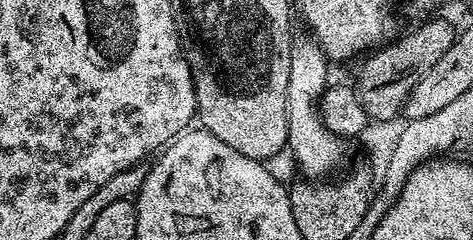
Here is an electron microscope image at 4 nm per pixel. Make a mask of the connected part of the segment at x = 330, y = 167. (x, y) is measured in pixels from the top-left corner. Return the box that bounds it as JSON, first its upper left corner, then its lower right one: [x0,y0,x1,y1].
[286,43,349,178]

